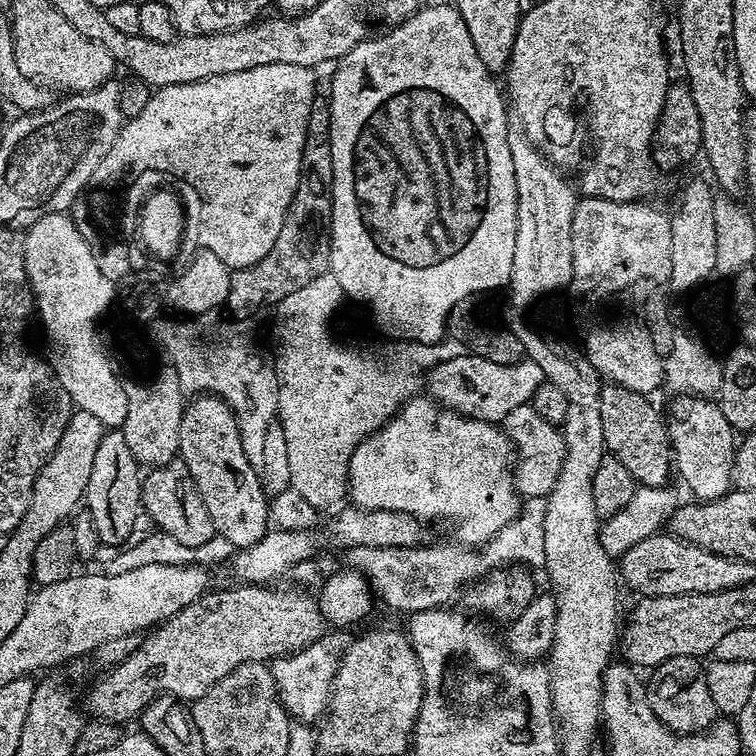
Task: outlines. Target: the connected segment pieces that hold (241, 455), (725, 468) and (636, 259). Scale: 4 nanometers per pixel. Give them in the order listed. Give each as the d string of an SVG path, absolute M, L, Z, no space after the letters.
M200 394L187 401L182 430L180 431L179 459L190 470L190 478L198 486L198 494L202 494L202 502L206 502L206 510L210 510L210 522L214 522L214 530L219 539L233 544L233 549L250 548L258 543L270 530L270 500L264 497L264 488L260 485L261 473L250 466L250 458L246 458L246 450L242 450L240 427L232 408L225 400L211 394Z
M681 395L673 406L672 413L667 413L668 439L672 442L674 468L684 479L684 484L693 492L695 499L700 502L718 500L726 495L733 487L733 468L738 447L737 437L730 422L726 422L726 414L722 414L719 403L709 402L707 399L695 395Z
M591 194L577 199L572 227L575 273L584 278L594 270L602 272L608 268L616 274L618 266L618 274L626 274L631 282L636 276L644 276L644 272L652 272L652 276L670 272L671 222L667 215L663 216L650 205L631 200L607 200Z

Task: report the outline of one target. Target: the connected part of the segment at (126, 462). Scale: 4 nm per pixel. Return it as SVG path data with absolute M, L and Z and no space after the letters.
M109 429L101 438L84 502L95 522L101 545L124 546L133 539L132 528L143 507L143 475L141 465L127 445L123 429Z

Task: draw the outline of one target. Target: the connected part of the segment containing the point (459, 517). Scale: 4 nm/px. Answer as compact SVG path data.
M424 394L413 396L374 435L368 436L356 447L348 467L348 486L351 503L366 512L405 512L407 516L415 516L421 522L427 522L427 520L453 520L454 523L460 524L456 528L455 539L463 545L480 545L487 542L488 539L494 538L500 530L516 520L522 507L522 497L516 491L514 479L514 445L508 439L508 435L504 433L503 427L487 424L481 420L474 420L469 416L453 412L452 409L442 407L441 404L437 404L435 400Z

